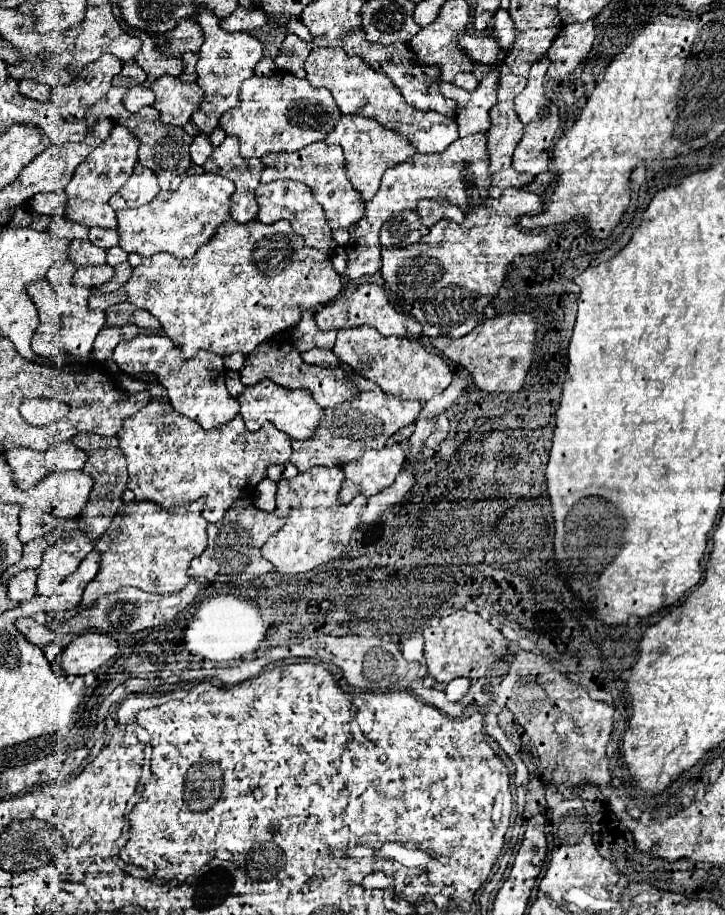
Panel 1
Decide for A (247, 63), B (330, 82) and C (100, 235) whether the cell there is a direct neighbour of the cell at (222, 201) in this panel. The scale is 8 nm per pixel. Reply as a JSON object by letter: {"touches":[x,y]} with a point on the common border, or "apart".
{"A":"apart","B":"apart","C":{"touches":[119,236]}}

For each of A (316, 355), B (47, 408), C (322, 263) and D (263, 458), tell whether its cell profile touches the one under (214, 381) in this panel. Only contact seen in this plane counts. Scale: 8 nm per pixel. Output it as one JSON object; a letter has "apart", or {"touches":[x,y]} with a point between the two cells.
{"A":"apart","B":"apart","C":{"touches":[181,348]},"D":{"touches":[192,419]}}

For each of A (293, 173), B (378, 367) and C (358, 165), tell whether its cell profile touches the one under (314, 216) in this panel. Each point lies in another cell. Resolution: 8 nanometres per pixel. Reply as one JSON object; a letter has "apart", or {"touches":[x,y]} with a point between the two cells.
{"A":{"touches":[312,194]},"B":"apart","C":"apart"}

